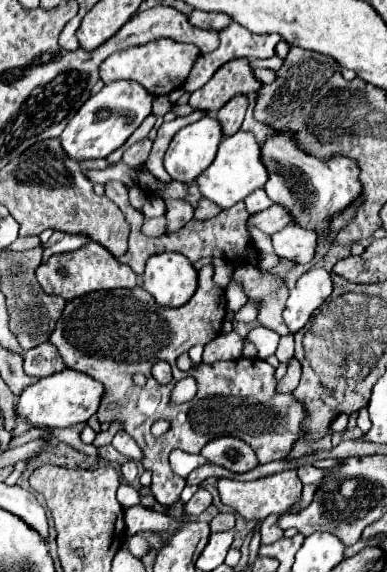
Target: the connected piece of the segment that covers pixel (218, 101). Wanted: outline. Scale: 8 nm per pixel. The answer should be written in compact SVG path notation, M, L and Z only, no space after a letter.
M247 60L227 62L227 66L221 66L203 88L191 94L189 104L195 110L217 112L235 94L251 94L259 90L259 86L261 82L255 80L253 70L247 64Z

